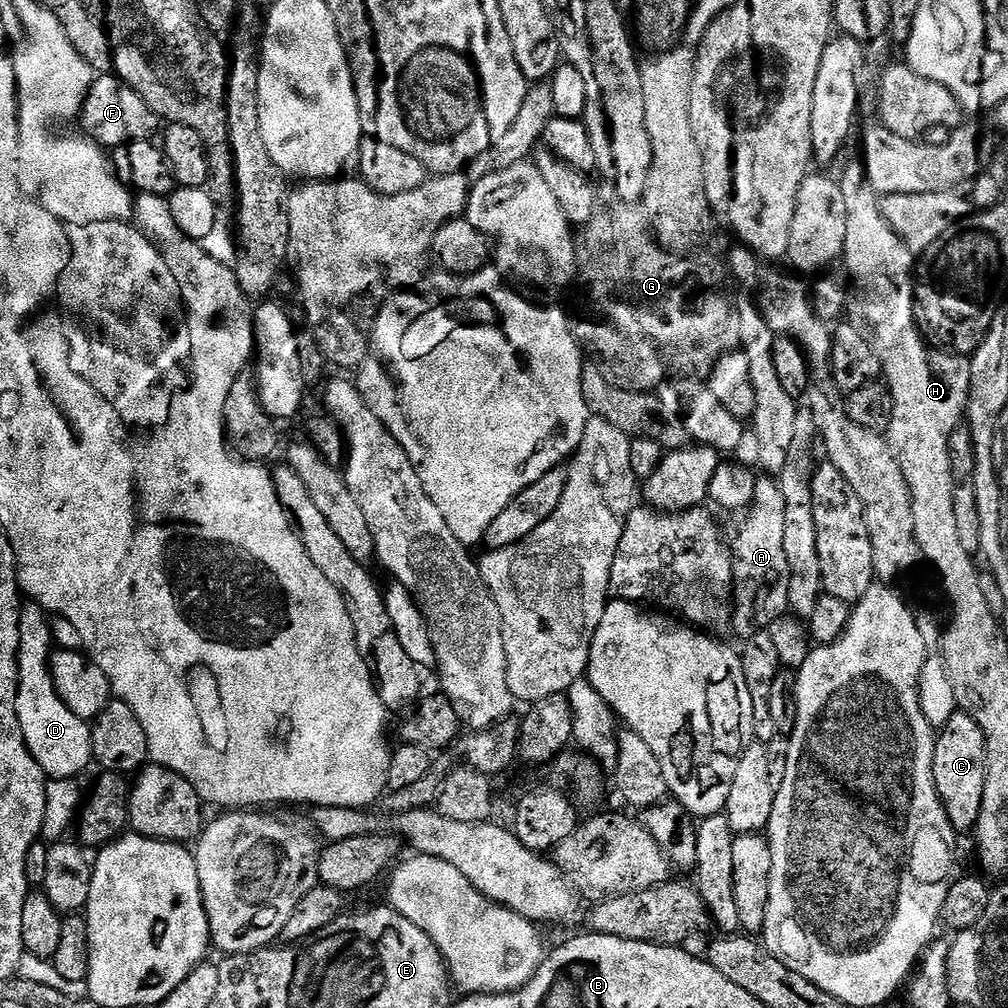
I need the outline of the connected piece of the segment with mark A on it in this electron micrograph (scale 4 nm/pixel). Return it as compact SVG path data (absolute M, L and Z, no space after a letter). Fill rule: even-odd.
M764 474L755 481L753 500L747 509L744 525L734 540L732 569L732 627L740 638L768 630L776 618L789 611L792 572L785 551L786 498L779 479ZM748 516L748 517L746 517Z

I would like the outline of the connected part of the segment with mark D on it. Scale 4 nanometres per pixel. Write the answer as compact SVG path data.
M28 602L20 610L20 641L18 642L18 698L16 713L26 738L26 746L34 754L34 762L51 779L79 777L92 759L92 729L89 721L78 718L54 690L52 654L54 643L49 613L39 604Z

